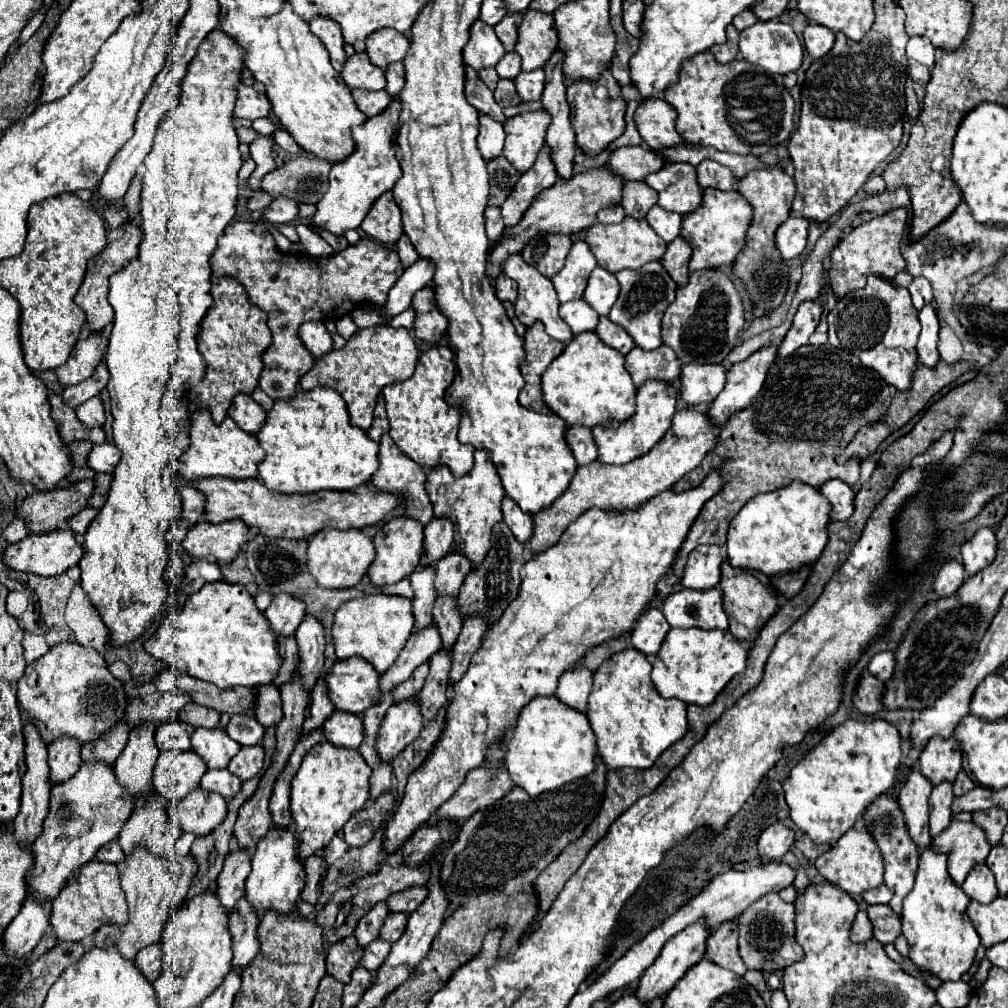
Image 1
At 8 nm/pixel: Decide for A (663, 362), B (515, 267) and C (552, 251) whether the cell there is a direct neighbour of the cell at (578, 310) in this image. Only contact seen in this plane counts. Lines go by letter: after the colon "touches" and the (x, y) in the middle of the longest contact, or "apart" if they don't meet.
A: apart
B: touches (565, 321)
C: apart

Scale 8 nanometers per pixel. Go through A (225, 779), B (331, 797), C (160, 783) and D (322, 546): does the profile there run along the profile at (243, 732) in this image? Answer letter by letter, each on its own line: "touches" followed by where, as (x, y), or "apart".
A: apart
B: apart
C: apart
D: apart

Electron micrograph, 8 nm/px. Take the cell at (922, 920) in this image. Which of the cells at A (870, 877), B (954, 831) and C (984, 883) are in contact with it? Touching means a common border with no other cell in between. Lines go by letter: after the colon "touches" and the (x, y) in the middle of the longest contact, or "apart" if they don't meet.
A: apart
B: touches (945, 866)
C: touches (965, 893)

